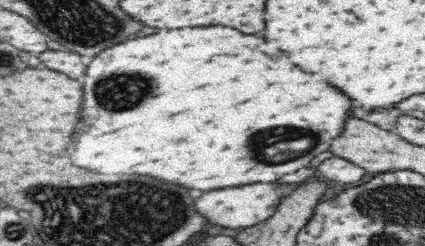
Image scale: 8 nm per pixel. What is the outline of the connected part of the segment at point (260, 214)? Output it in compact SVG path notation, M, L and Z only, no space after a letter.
M274 181L268 182L268 186L252 184L252 186L238 186L232 190L212 190L212 192L204 192L196 200L196 208L210 224L224 228L251 228L273 215L277 203L285 198L291 186L292 184L289 183L279 184Z

